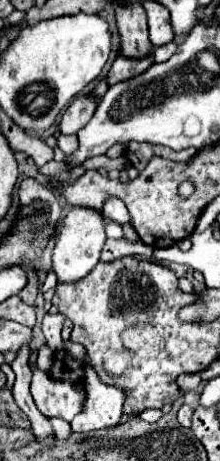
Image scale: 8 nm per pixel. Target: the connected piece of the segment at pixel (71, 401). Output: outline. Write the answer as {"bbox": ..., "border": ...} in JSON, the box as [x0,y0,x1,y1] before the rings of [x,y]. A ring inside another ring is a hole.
{"bbox":[30,369,84,421],"border":[[[34,369],[30,391],[42,415],[64,421],[70,421],[70,415],[78,413],[84,401],[84,393],[80,389],[70,391],[68,381],[54,381],[40,369]]]}

